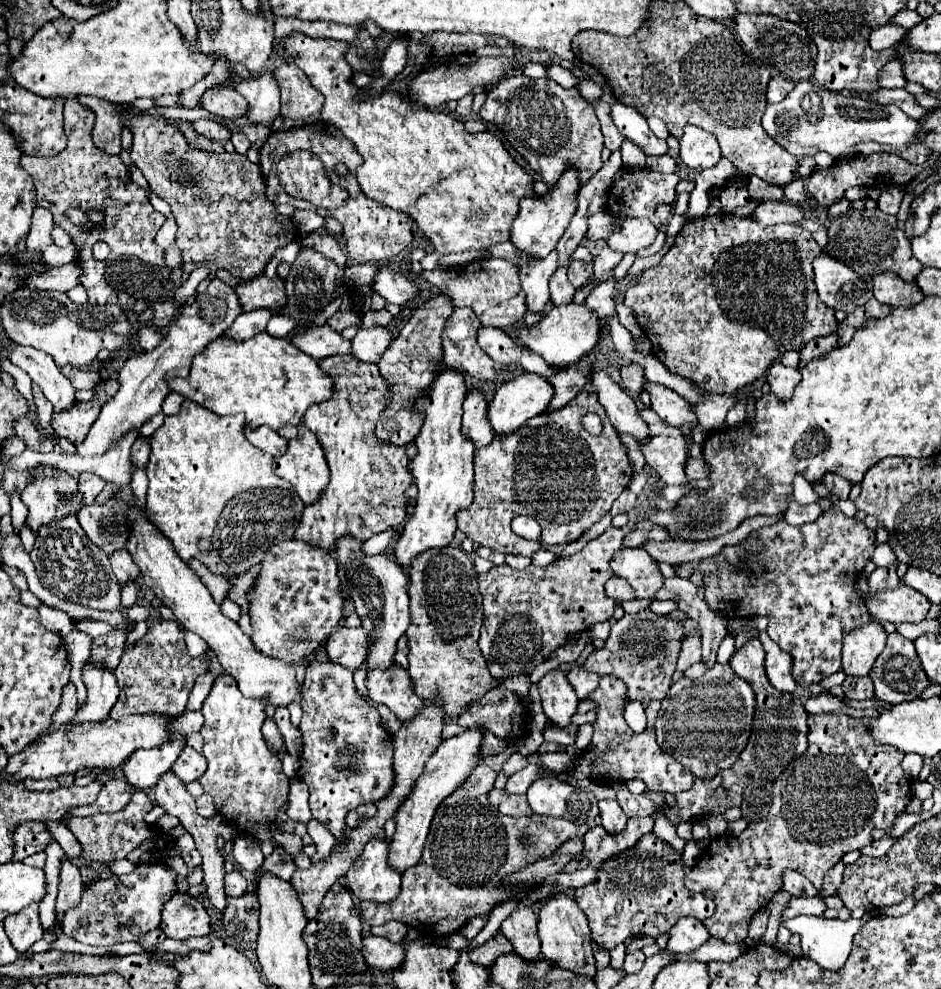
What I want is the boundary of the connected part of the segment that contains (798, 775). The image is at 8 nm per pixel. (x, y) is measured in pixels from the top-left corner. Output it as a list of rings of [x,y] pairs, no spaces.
[[[843,712],[809,714],[809,736],[807,736],[807,738],[809,738],[809,748],[807,748],[807,752],[805,752],[801,758],[797,758],[795,762],[791,762],[791,764],[787,766],[787,770],[775,780],[775,784],[773,784],[773,806],[771,806],[767,818],[761,820],[761,822],[749,824],[739,836],[723,834],[723,836],[719,836],[719,838],[713,838],[711,844],[701,850],[701,856],[699,856],[701,860],[699,860],[699,862],[689,870],[689,874],[685,876],[685,886],[687,886],[687,888],[711,888],[711,890],[715,892],[715,904],[717,904],[715,914],[713,914],[711,918],[707,918],[703,924],[707,926],[707,930],[709,930],[711,936],[715,936],[715,938],[719,938],[719,940],[723,940],[723,942],[727,942],[727,944],[739,944],[739,942],[743,942],[743,940],[747,938],[747,928],[749,928],[749,922],[751,922],[753,914],[759,912],[761,908],[765,908],[767,902],[773,898],[773,894],[783,886],[781,874],[783,874],[785,868],[799,870],[799,872],[805,874],[805,876],[815,884],[815,888],[819,890],[821,884],[823,884],[823,874],[825,874],[825,870],[829,870],[831,866],[835,866],[835,864],[843,858],[843,854],[867,846],[867,844],[873,840],[873,838],[871,838],[871,832],[873,832],[875,828],[881,828],[881,830],[889,832],[889,830],[893,828],[893,822],[897,820],[897,816],[899,816],[901,812],[905,812],[907,804],[911,802],[911,782],[905,778],[903,768],[901,768],[901,760],[903,760],[905,754],[903,754],[901,750],[893,748],[893,746],[875,744],[873,738],[869,736],[869,729],[865,727],[859,719],[853,718]]]

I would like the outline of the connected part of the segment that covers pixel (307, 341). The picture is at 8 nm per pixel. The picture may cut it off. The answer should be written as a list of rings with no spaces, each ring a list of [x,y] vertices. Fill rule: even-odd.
[[[327,324],[315,326],[311,330],[301,330],[301,334],[291,336],[291,342],[315,360],[335,354],[351,356],[351,340],[345,340],[337,330]]]

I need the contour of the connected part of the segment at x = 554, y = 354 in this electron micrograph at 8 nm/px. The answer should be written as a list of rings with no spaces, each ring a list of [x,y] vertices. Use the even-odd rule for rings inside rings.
[[[563,304],[563,306],[553,306],[553,310],[545,314],[539,324],[519,328],[517,342],[527,350],[533,350],[541,358],[545,358],[545,362],[549,362],[551,366],[569,366],[593,350],[593,346],[599,342],[599,332],[601,332],[601,320],[597,314],[589,312],[583,304],[581,306]]]

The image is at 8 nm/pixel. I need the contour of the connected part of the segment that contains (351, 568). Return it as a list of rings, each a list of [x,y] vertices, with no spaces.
[[[339,538],[337,546],[333,546],[333,552],[339,560],[339,564],[345,568],[347,574],[347,592],[355,604],[357,614],[361,616],[363,628],[371,632],[373,646],[367,658],[367,670],[371,668],[387,668],[393,664],[395,644],[405,634],[409,626],[409,596],[407,596],[407,584],[409,578],[397,562],[391,560],[387,552],[369,556],[363,552],[363,542],[357,542],[357,538]]]

